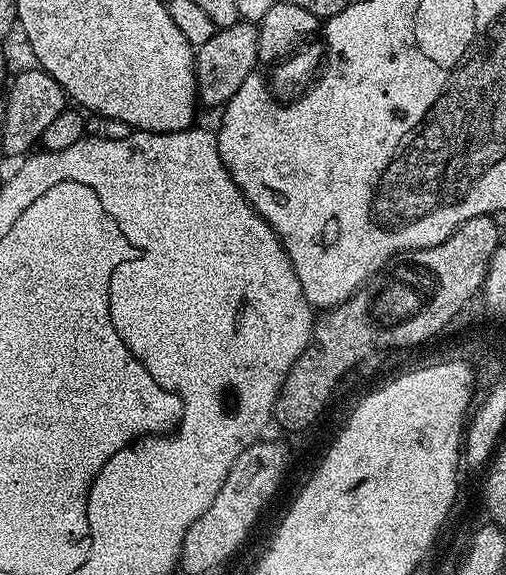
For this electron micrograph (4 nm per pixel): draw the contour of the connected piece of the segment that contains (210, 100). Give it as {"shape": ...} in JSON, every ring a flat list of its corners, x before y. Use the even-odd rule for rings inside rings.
{"shape":[[244,21,220,28,211,37,211,41,207,41,207,45,196,48,197,98,200,106,224,108,231,101,231,97,235,97,239,85,243,85,243,81,247,81,247,77,254,74,258,66,258,53,259,33,256,26]]}

